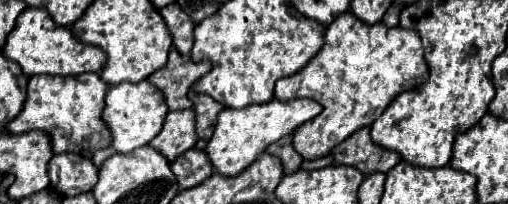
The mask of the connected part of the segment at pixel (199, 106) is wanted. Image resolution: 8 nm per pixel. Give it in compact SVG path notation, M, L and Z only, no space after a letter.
M195 90L189 92L189 98L195 104L195 114L197 114L197 134L199 138L211 138L215 124L217 124L217 114L225 108L221 102L213 100L207 94L199 94Z

